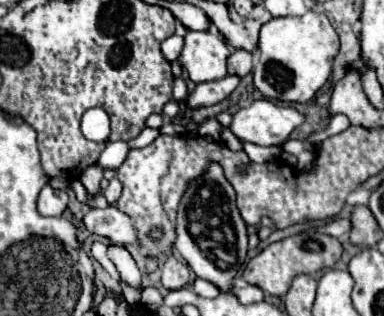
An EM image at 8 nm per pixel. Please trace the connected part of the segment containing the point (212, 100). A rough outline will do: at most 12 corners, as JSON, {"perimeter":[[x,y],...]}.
{"perimeter":[[240,75],[200,83],[188,97],[190,107],[216,105],[240,83]]}

